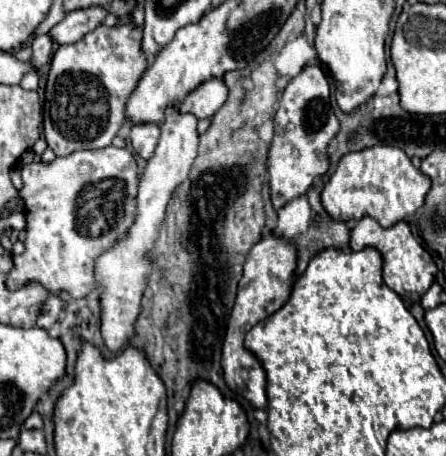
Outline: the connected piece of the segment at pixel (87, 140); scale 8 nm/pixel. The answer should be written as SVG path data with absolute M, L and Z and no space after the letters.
M100 25L96 31L84 35L78 43L58 47L52 57L44 101L44 139L56 155L70 155L78 149L102 149L112 143L124 123L126 99L148 67L140 45L142 29L136 29L134 25L116 25L112 29Z

